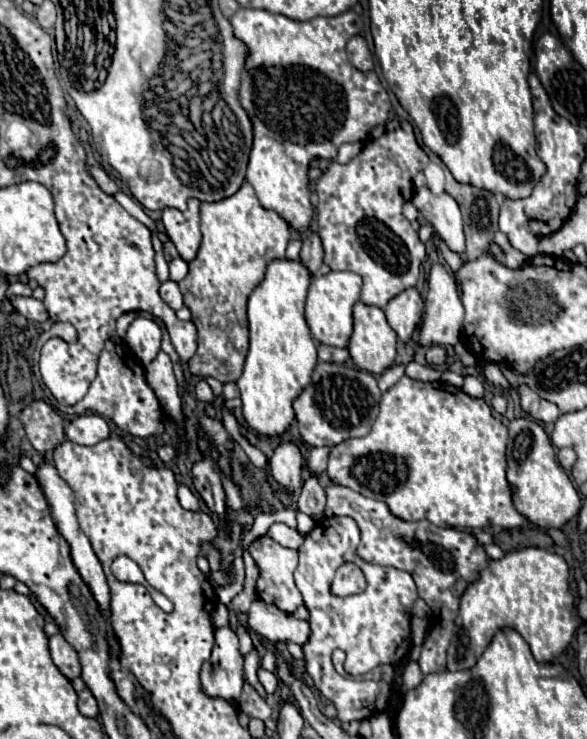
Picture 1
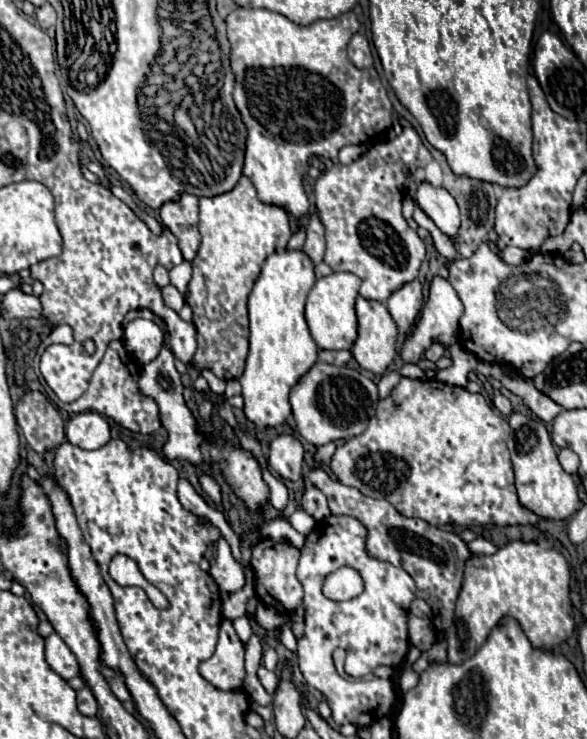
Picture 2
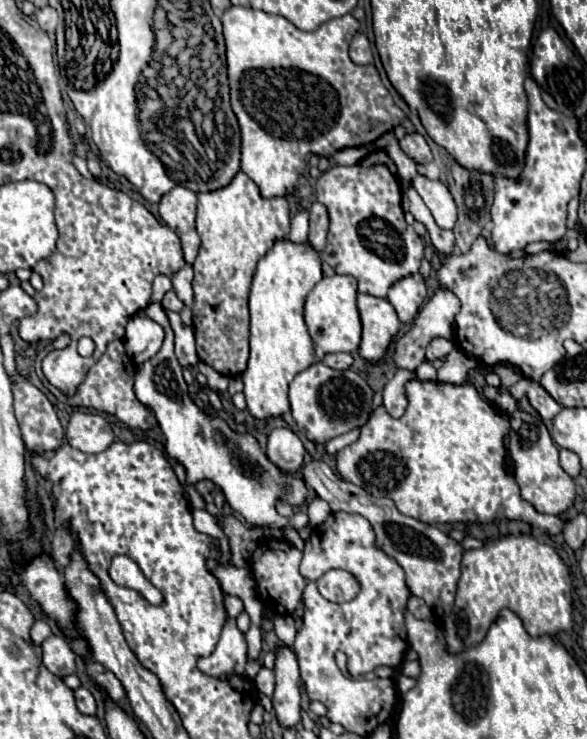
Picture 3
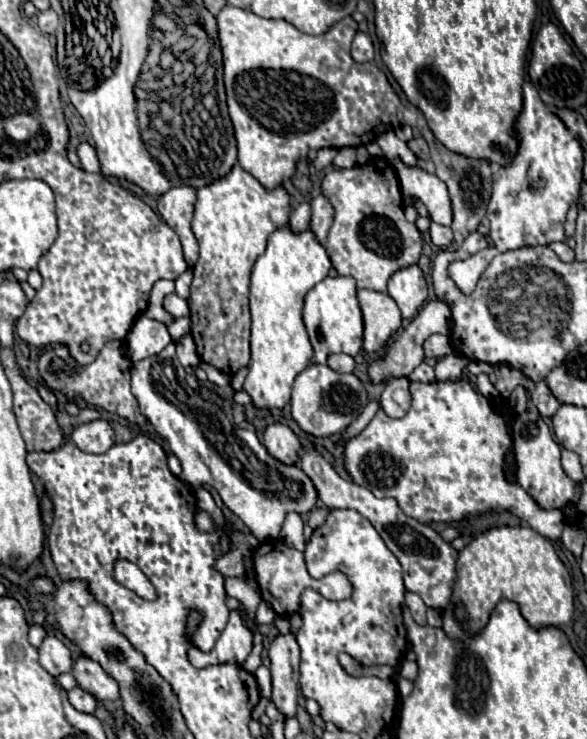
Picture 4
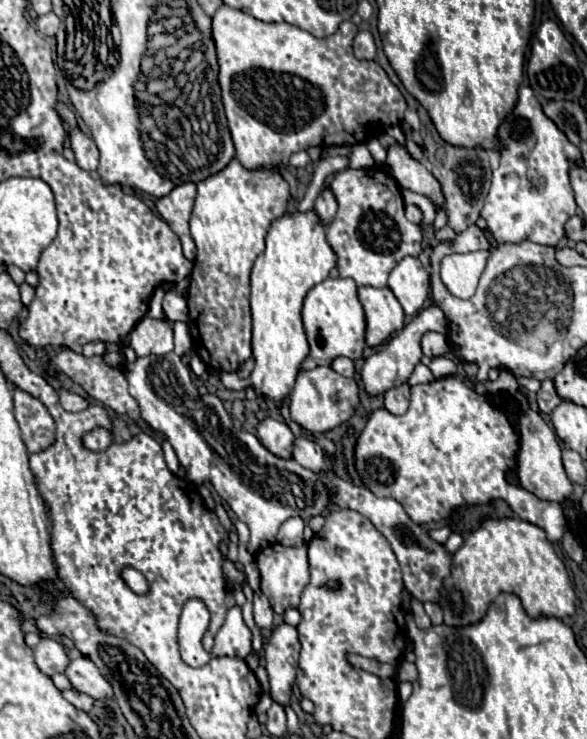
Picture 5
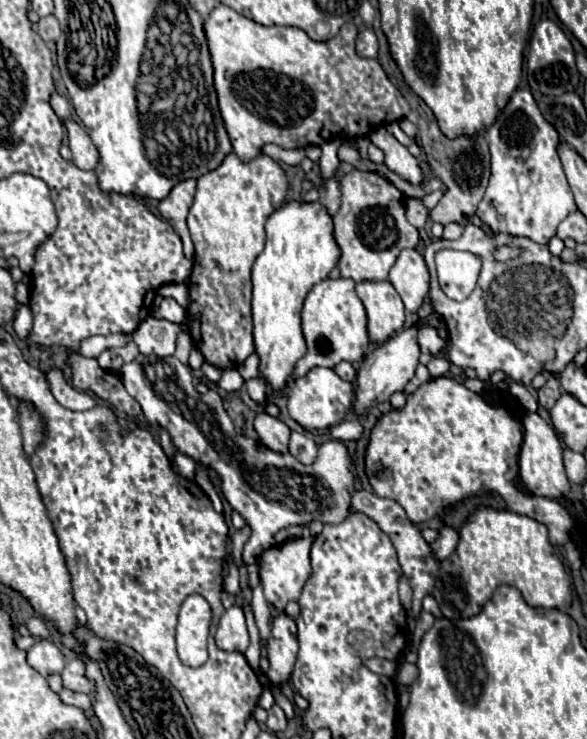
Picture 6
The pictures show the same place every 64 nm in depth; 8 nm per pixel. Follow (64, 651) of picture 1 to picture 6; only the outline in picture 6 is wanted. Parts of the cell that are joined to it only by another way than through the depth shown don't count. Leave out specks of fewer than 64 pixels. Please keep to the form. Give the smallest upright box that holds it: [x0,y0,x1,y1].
[26,640,66,676]

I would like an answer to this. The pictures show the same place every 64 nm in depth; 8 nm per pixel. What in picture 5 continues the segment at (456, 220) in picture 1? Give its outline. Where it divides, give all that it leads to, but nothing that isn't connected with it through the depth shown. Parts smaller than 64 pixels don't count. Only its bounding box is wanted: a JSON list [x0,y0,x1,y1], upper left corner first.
[386,144,446,230]

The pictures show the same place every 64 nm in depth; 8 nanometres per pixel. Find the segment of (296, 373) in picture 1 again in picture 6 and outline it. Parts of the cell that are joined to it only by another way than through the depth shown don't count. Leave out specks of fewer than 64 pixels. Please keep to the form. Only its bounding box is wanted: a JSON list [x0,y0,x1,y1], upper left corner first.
[252,200,340,390]

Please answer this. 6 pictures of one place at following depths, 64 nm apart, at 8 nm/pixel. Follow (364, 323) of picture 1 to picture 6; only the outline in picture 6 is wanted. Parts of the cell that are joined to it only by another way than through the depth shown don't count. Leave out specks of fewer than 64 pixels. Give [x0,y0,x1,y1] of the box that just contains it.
[356,282,404,344]

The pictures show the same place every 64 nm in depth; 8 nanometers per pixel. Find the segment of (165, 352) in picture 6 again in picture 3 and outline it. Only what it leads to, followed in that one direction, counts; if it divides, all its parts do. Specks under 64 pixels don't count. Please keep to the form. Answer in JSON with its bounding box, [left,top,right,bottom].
[124,316,164,364]

